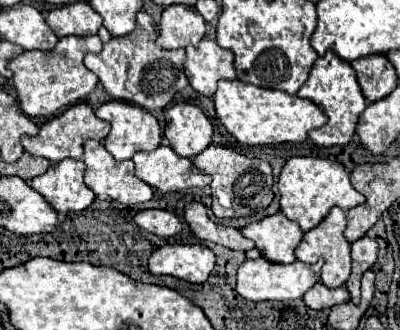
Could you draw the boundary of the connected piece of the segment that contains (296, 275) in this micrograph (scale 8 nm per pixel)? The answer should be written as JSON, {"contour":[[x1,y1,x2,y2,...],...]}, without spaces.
{"contour":[[264,257,250,261,246,259,240,269,238,269,238,285,236,291,248,299,248,301,288,301,288,299,300,299,304,297,304,293,320,281,320,273,316,267,302,263,302,261,294,261,290,265,280,265,280,263,272,263]]}

